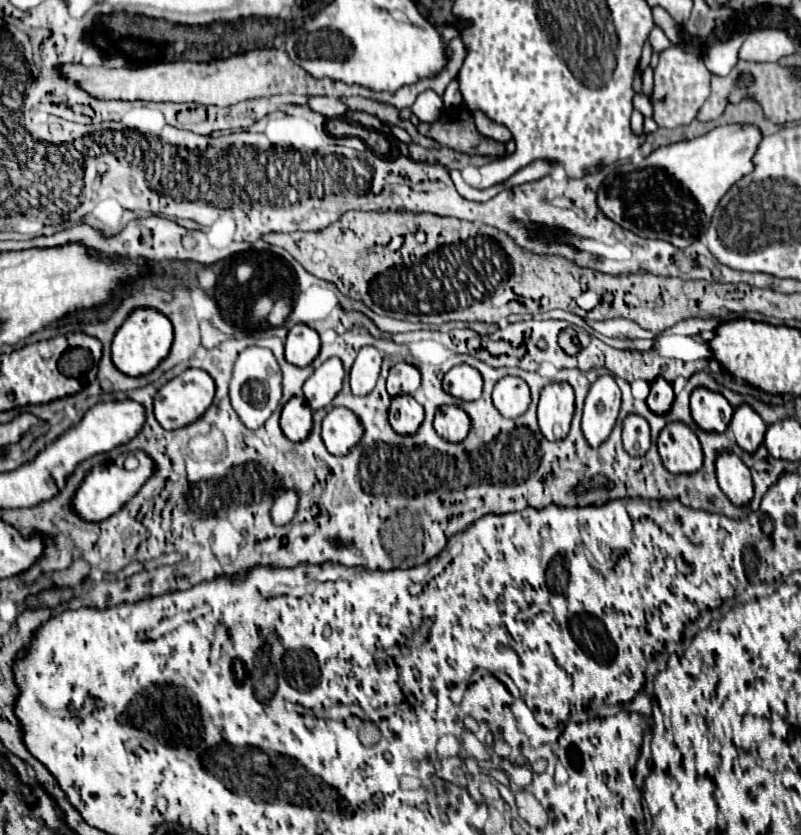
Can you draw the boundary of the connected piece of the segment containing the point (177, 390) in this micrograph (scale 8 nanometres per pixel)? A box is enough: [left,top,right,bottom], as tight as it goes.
[153,370,215,430]

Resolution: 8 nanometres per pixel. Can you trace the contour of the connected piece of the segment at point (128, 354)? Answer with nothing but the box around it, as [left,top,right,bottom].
[111,308,173,376]

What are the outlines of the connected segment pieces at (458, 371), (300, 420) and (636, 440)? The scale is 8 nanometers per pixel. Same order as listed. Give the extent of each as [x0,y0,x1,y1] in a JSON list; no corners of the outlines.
[[443,364,483,400],[281,396,313,442],[623,414,649,456]]

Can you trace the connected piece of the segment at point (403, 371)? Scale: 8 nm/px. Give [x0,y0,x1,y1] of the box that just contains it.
[387,362,421,396]

